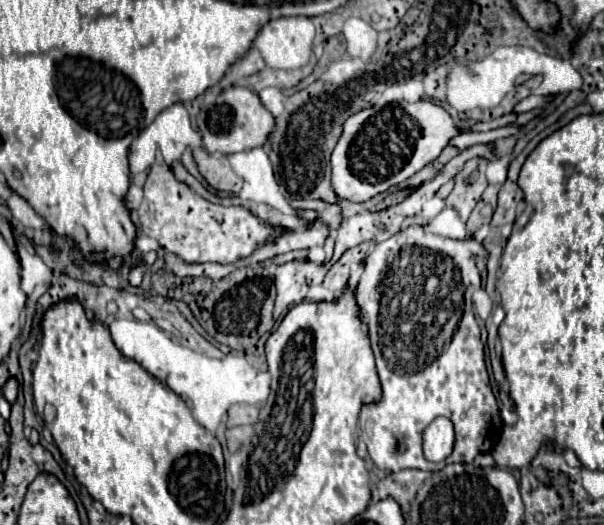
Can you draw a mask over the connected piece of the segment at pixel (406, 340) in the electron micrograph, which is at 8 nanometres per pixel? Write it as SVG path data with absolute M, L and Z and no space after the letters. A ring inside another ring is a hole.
M408 227L396 235L392 235L390 239L378 243L366 257L364 261L364 273L360 277L358 283L358 305L364 317L364 323L368 325L368 335L370 335L370 343L374 349L374 357L376 357L376 369L378 369L378 377L382 383L382 399L376 405L364 405L360 411L360 439L366 443L368 455L372 459L372 463L384 471L402 471L402 469L424 469L424 471L436 471L442 469L448 463L456 463L456 461L464 461L464 463L472 463L474 457L478 453L490 453L492 447L496 445L500 433L502 433L502 419L500 419L500 411L496 405L496 397L492 393L490 387L490 377L486 371L486 363L484 363L484 345L480 341L480 327L474 319L472 313L472 293L476 289L480 289L480 273L476 269L476 245L472 241L456 241L456 239L448 239L448 237L440 237L434 233L428 233L424 227ZM438 415L448 417L454 423L454 451L442 461L442 463L430 463L426 461L424 453L422 453L422 433L428 427L428 423L432 423Z

